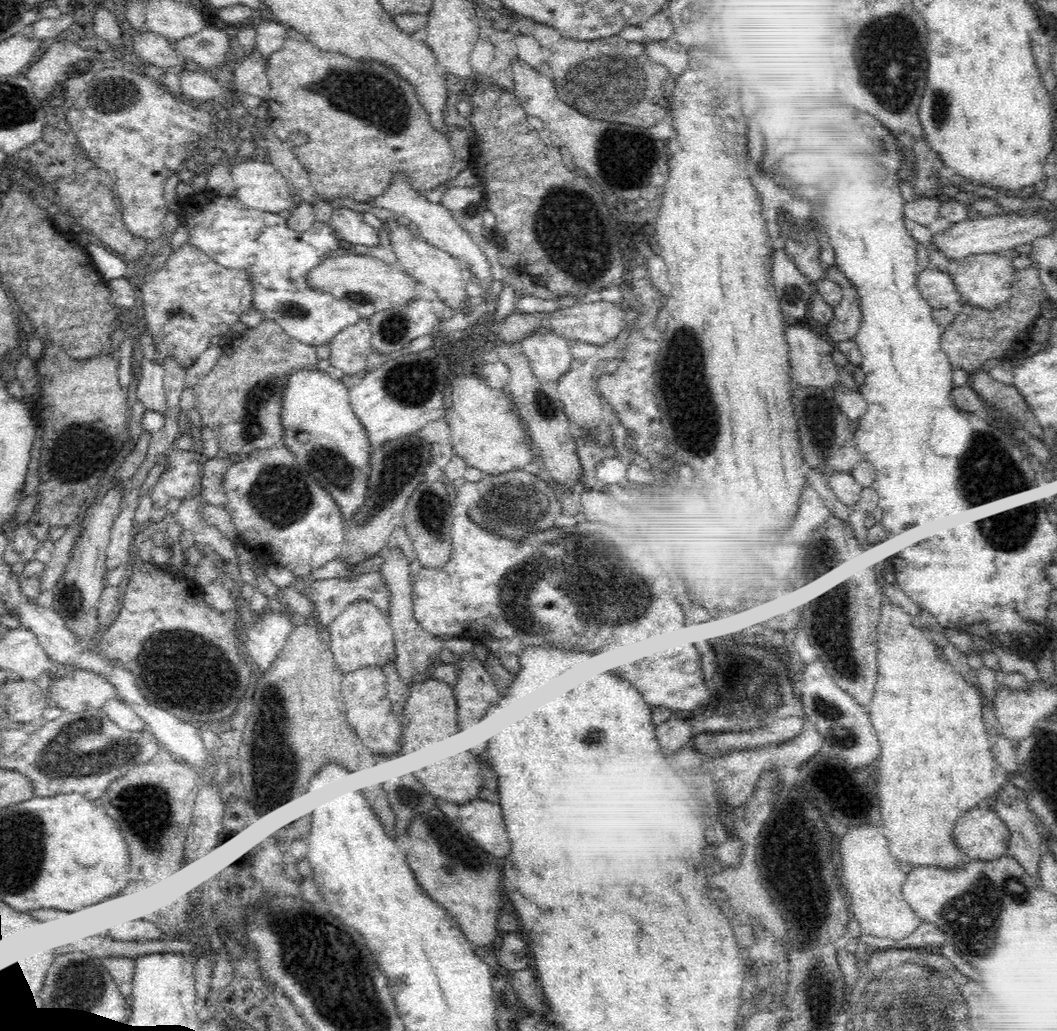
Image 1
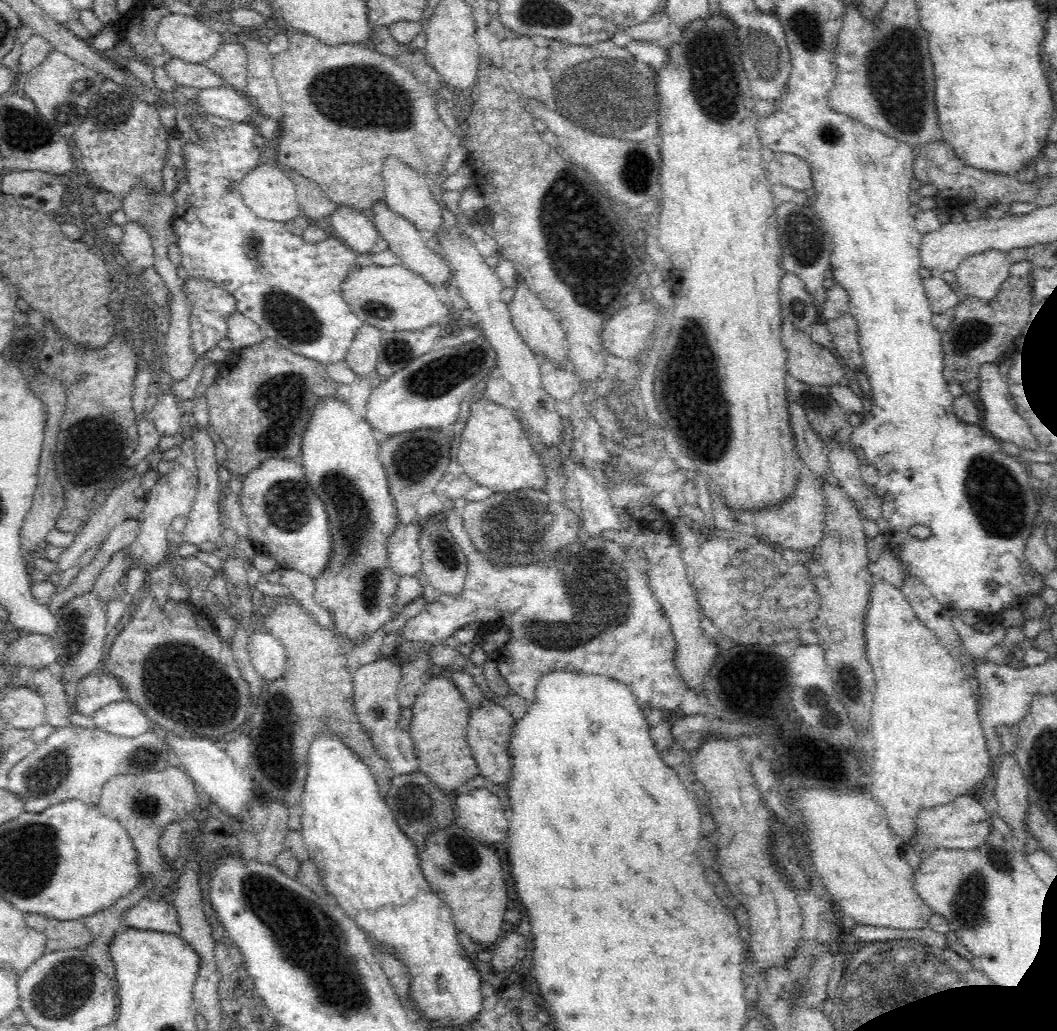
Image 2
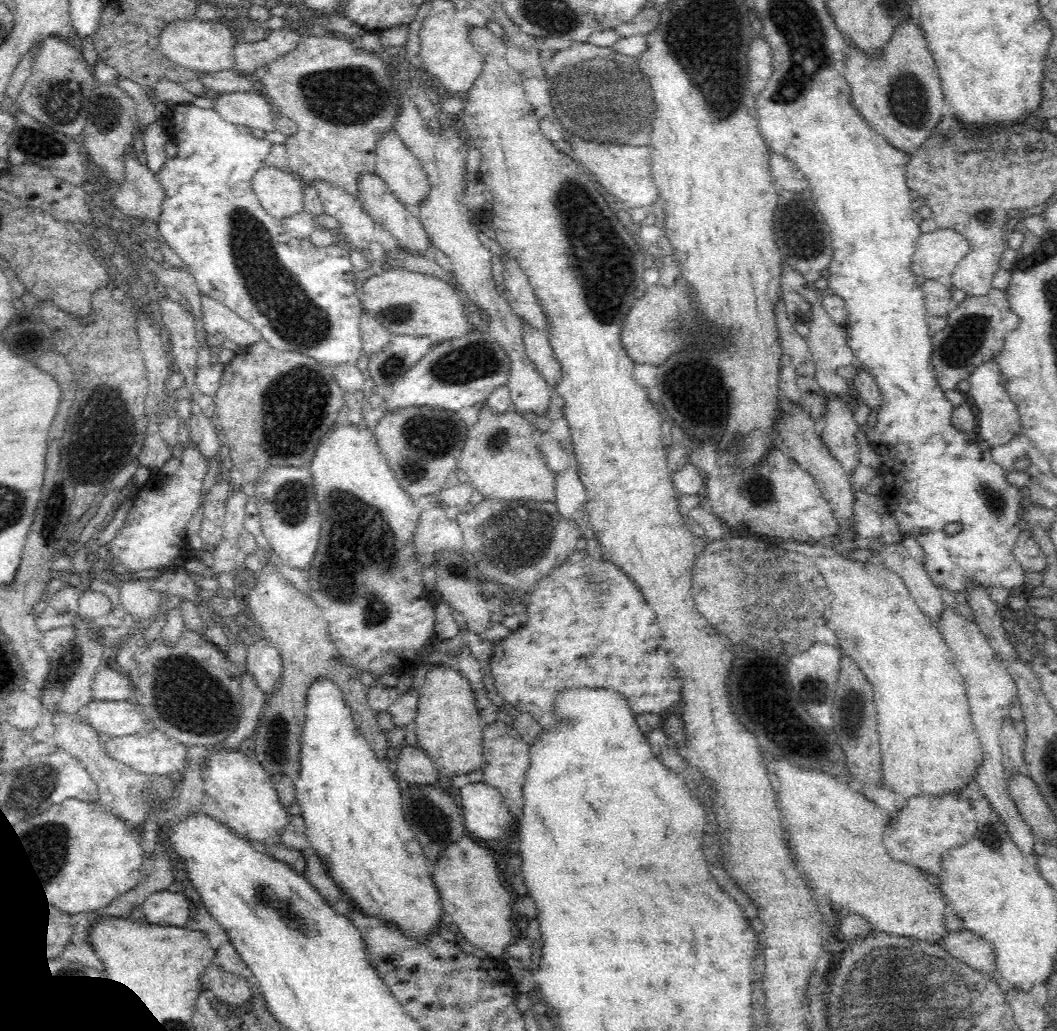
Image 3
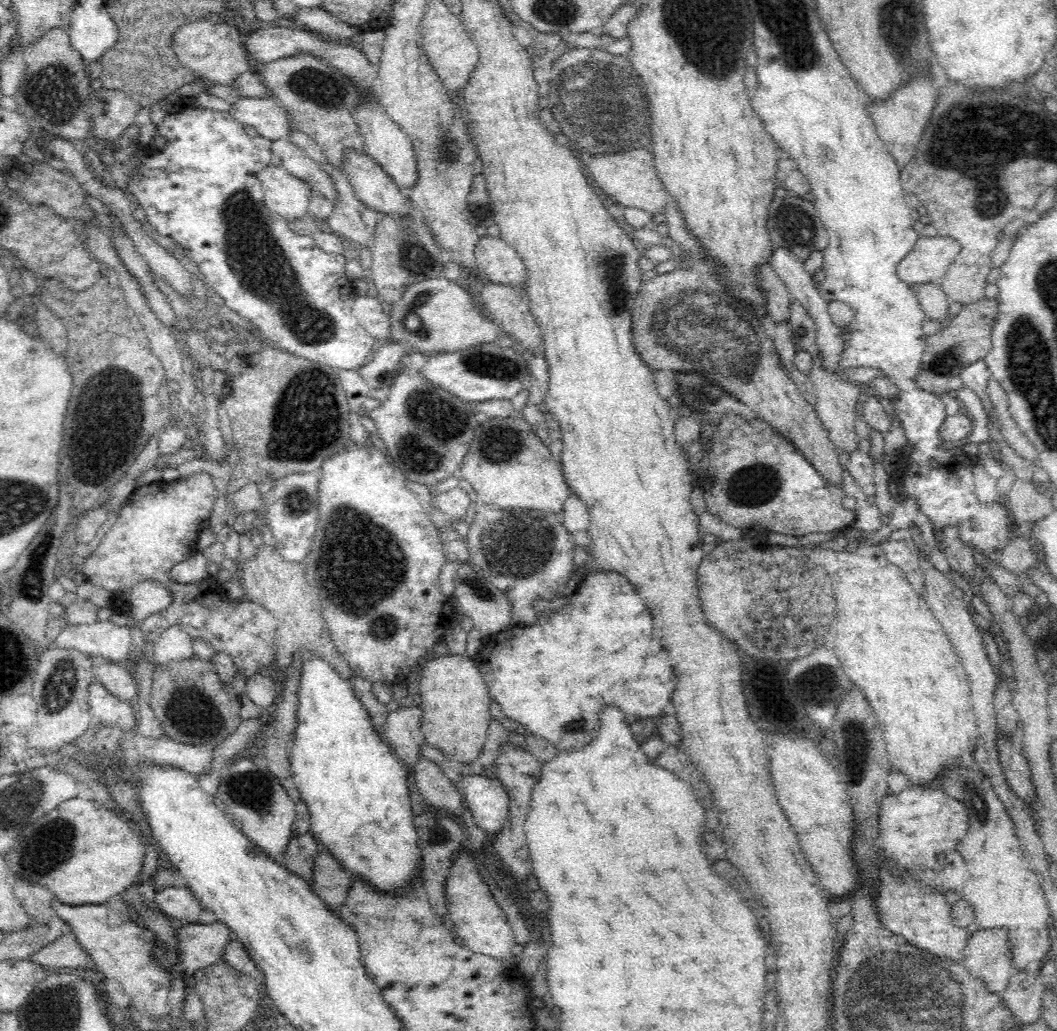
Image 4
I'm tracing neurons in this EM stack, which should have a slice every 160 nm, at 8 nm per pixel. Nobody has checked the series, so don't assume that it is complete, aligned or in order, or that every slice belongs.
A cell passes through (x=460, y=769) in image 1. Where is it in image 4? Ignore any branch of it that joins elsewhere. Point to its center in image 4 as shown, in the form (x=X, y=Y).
(x=456, y=708)

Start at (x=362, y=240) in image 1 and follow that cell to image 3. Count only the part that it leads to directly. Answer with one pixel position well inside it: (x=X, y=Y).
(x=357, y=229)

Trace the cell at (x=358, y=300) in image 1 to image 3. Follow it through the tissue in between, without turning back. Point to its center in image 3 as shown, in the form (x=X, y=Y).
(x=408, y=304)

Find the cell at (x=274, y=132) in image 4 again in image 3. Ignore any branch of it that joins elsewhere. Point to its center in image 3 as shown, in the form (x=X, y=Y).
(x=247, y=109)

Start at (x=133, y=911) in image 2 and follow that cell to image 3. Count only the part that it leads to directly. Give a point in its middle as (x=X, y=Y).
(x=166, y=908)

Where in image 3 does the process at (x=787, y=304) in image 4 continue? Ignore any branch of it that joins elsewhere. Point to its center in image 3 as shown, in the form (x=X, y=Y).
(x=803, y=359)

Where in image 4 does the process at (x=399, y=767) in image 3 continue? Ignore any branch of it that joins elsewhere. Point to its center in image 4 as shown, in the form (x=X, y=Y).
(x=439, y=792)

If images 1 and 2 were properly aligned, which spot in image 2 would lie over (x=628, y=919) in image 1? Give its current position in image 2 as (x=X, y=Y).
(x=623, y=908)

